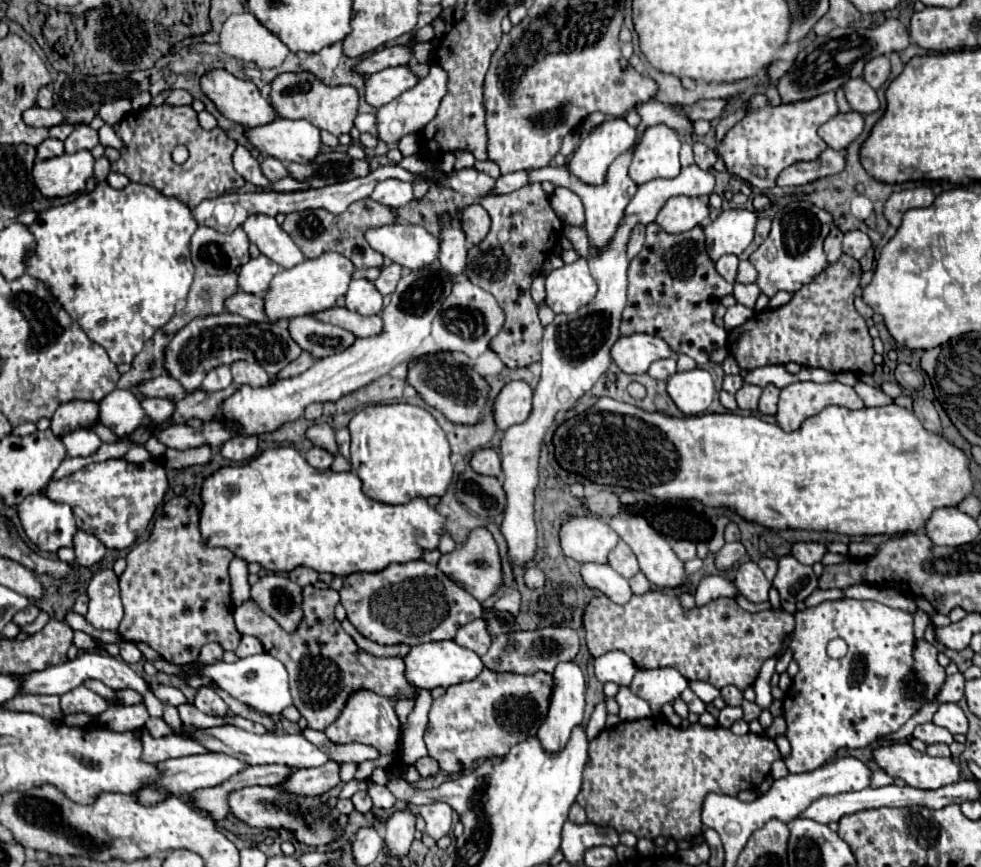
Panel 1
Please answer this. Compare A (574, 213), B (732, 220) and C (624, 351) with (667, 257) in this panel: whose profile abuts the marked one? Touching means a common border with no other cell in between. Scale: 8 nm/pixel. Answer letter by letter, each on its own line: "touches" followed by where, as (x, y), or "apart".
A: apart
B: touches (705, 247)
C: touches (655, 336)

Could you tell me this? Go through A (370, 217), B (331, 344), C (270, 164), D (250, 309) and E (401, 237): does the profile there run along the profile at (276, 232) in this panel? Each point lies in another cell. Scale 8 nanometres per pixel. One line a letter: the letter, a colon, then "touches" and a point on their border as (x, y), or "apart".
A: touches (293, 241)
B: apart
C: apart
D: apart
E: apart

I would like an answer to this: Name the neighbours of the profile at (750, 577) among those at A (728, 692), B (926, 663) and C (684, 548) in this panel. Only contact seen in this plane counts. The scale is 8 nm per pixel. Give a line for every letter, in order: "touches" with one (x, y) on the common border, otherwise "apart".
A: apart
B: apart
C: apart

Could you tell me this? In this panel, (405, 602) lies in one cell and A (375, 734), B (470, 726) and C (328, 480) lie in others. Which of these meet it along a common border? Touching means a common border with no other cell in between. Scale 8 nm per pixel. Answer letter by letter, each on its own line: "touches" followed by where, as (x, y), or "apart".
A: apart
B: apart
C: touches (383, 569)

